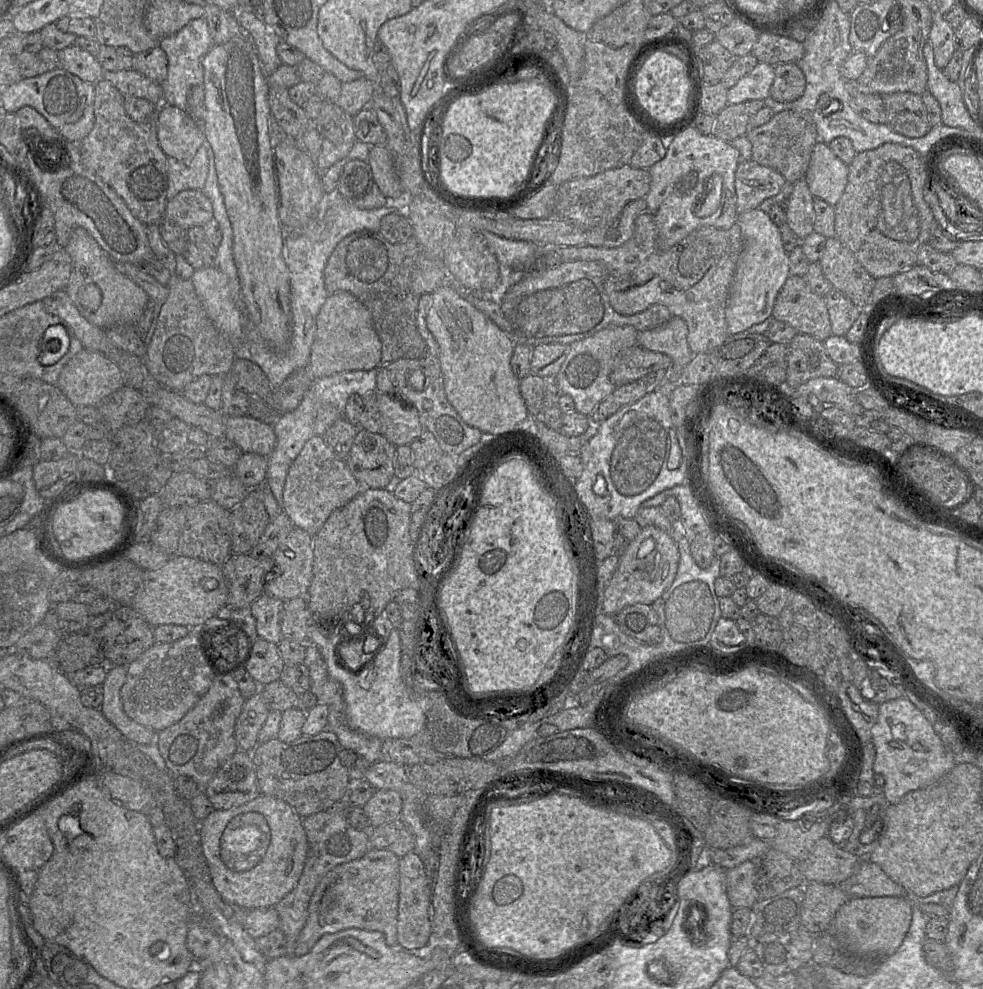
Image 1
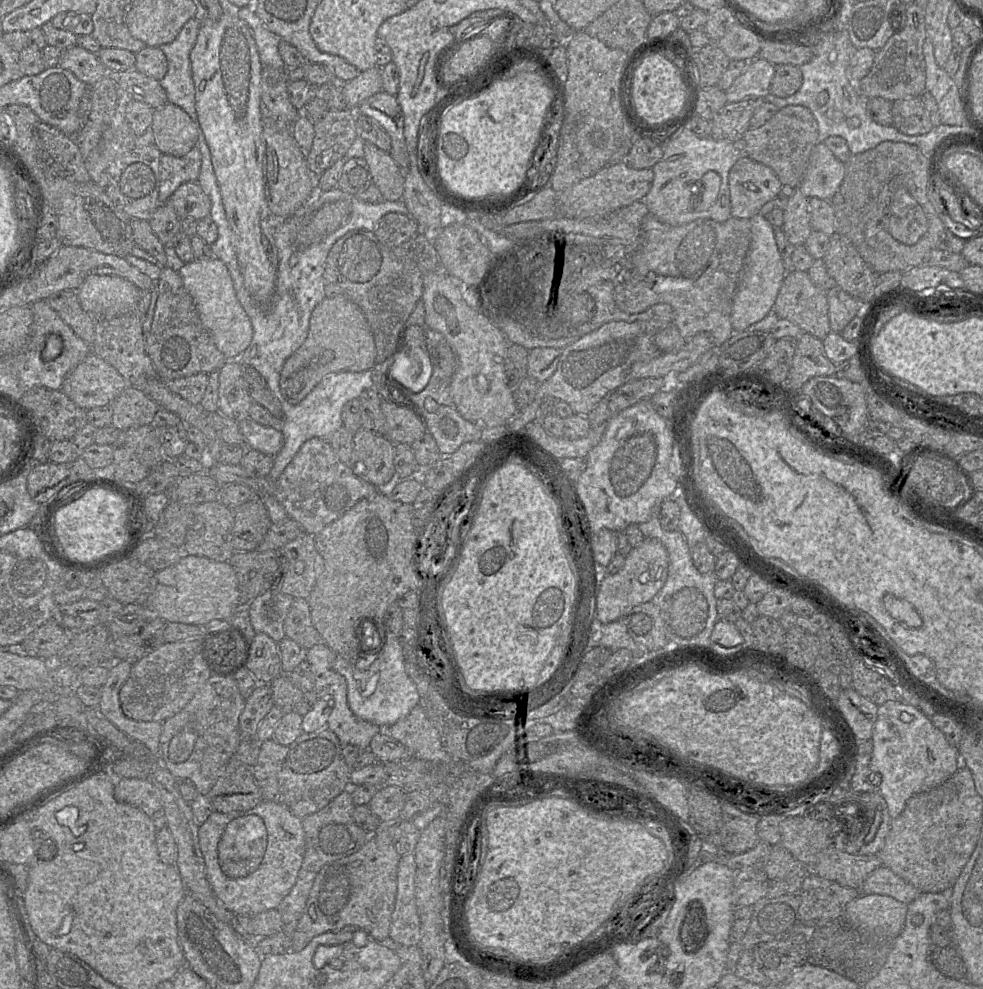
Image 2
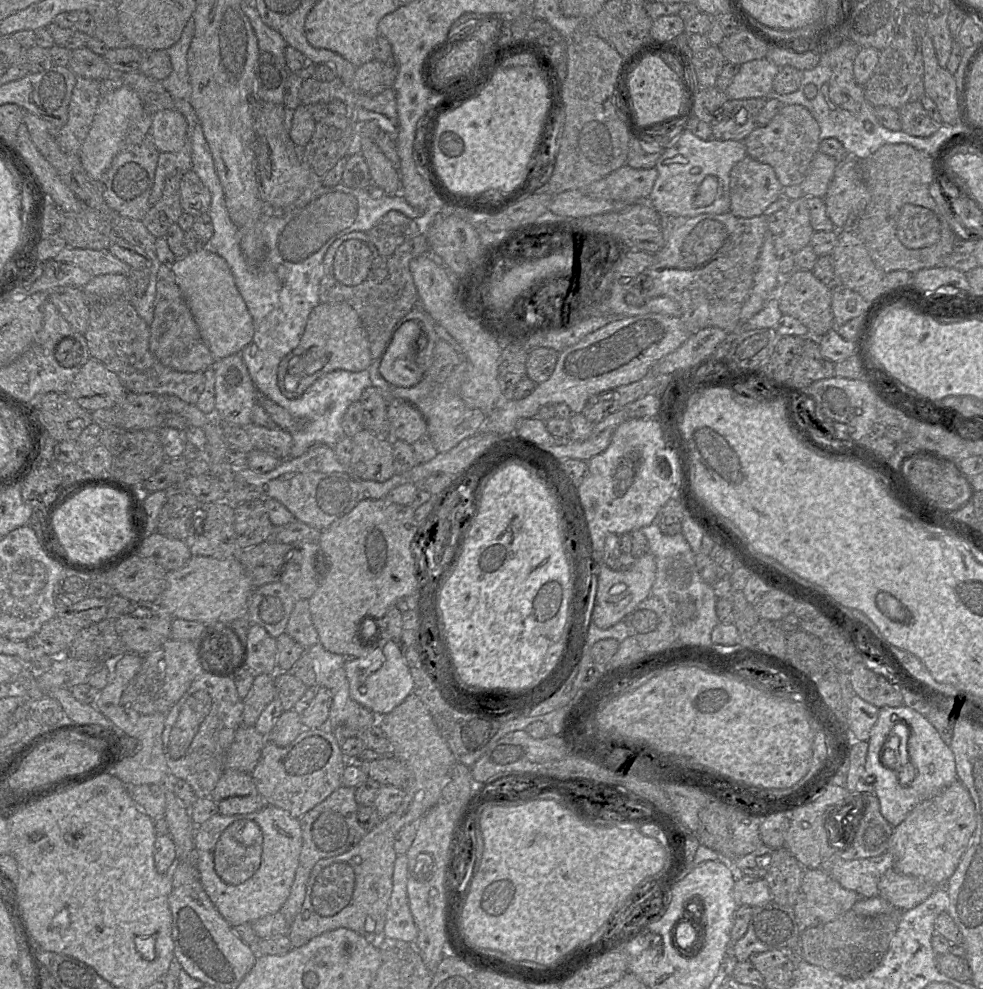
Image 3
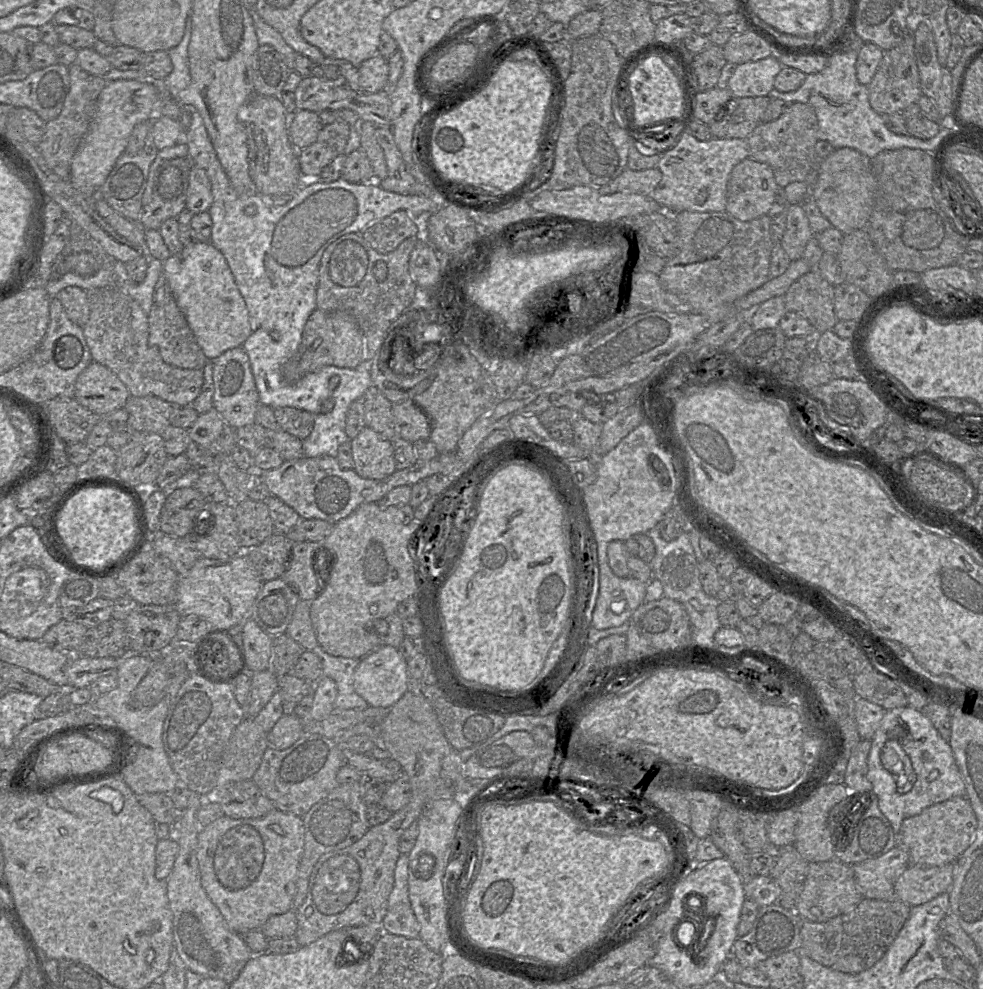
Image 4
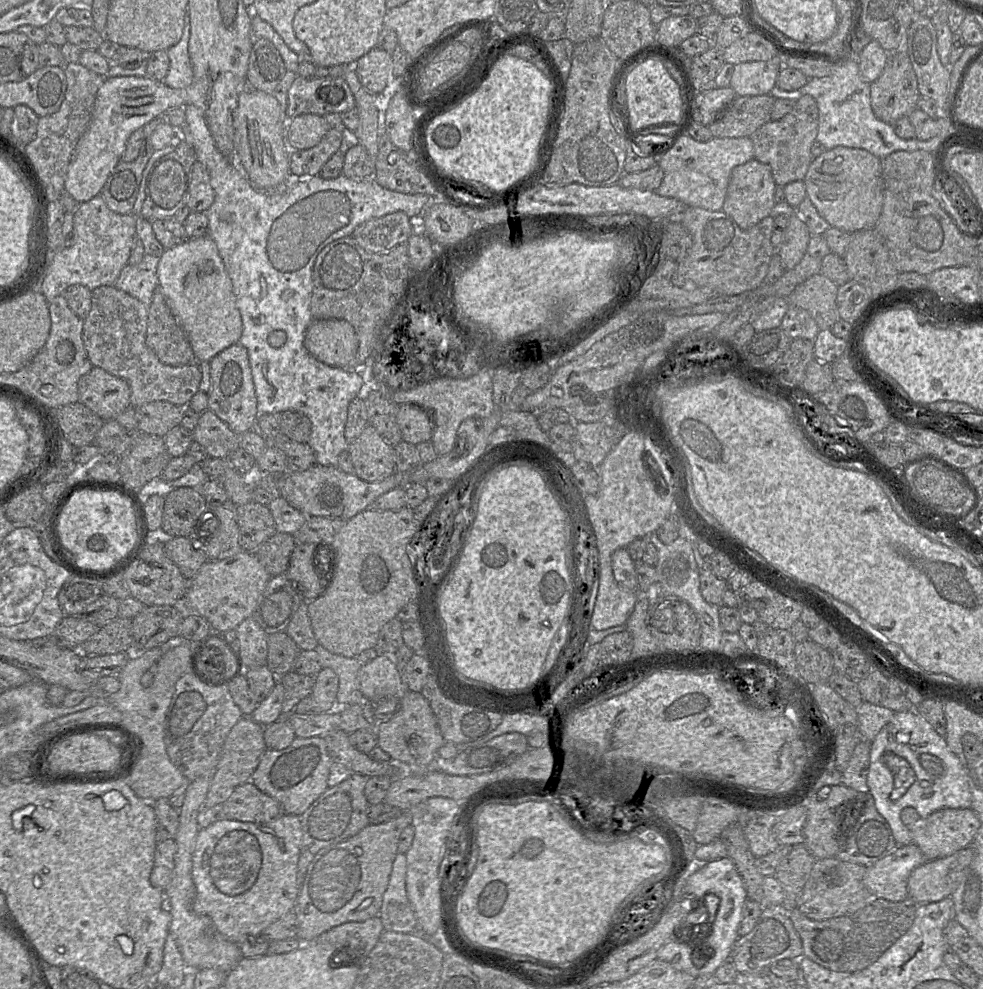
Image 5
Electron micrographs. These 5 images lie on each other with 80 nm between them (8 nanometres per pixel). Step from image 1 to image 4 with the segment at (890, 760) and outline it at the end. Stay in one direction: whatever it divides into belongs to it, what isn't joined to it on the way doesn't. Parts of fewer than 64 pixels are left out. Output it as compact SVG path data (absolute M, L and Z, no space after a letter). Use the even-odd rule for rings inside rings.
M909 705L907 706L903 706L903 707L896 707L890 710L886 710L886 713L884 715L884 717L882 718L881 722L880 722L880 726L877 729L872 741L872 746L871 746L871 750L869 752L869 756L868 756L868 773L867 773L867 778L868 780L871 782L872 786L873 786L873 792L876 794L877 798L878 798L878 807L880 809L880 811L883 813L883 815L888 819L888 821L890 822L894 832L896 835L898 835L898 844L899 844L899 831L902 825L902 822L904 819L908 818L908 817L912 817L915 815L920 814L925 808L934 805L936 803L940 803L943 801L946 801L952 797L956 797L956 796L966 796L966 787L965 787L965 783L963 780L963 777L960 773L960 770L957 766L952 748L949 744L948 741L946 741L939 733L939 731L935 728L935 726L932 724L932 722L923 715L923 713ZM890 739L898 739L903 750L905 751L905 753L909 756L909 758L911 759L912 762L912 766L913 769L916 773L916 782L914 783L912 789L910 791L908 791L907 793L900 793L898 792L898 787L897 787L897 779L898 779L898 774L893 774L891 773L889 770L887 770L884 765L881 762L881 751L883 746L885 745L885 743L890 740Z

